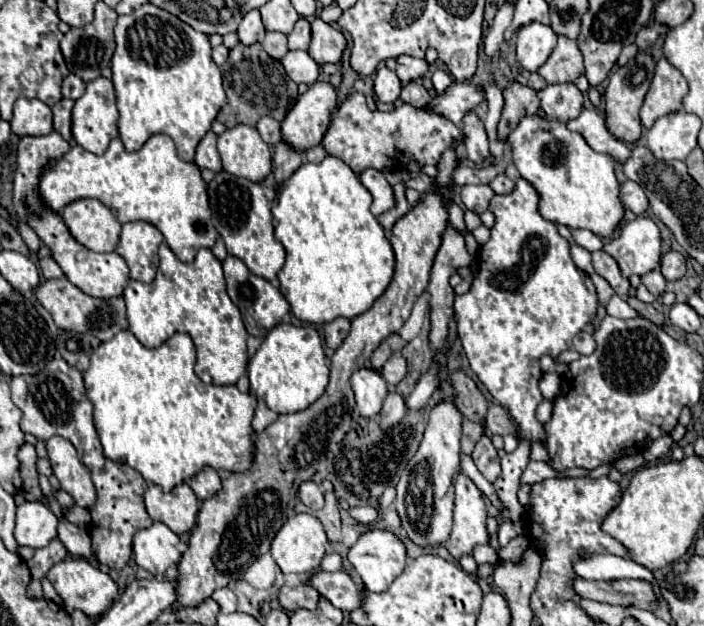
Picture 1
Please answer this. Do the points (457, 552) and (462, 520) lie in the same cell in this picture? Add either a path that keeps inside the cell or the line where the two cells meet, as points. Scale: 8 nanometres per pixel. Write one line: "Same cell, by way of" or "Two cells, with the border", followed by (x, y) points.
Same cell, by way of (464, 537)

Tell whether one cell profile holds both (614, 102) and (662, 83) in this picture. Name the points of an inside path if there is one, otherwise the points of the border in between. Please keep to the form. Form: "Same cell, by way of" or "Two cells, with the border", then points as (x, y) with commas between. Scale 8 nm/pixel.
Two cells, with the border (644, 129), (642, 126), (642, 121), (640, 120), (640, 110), (643, 106), (649, 87), (651, 86), (651, 81), (653, 80), (657, 57)

